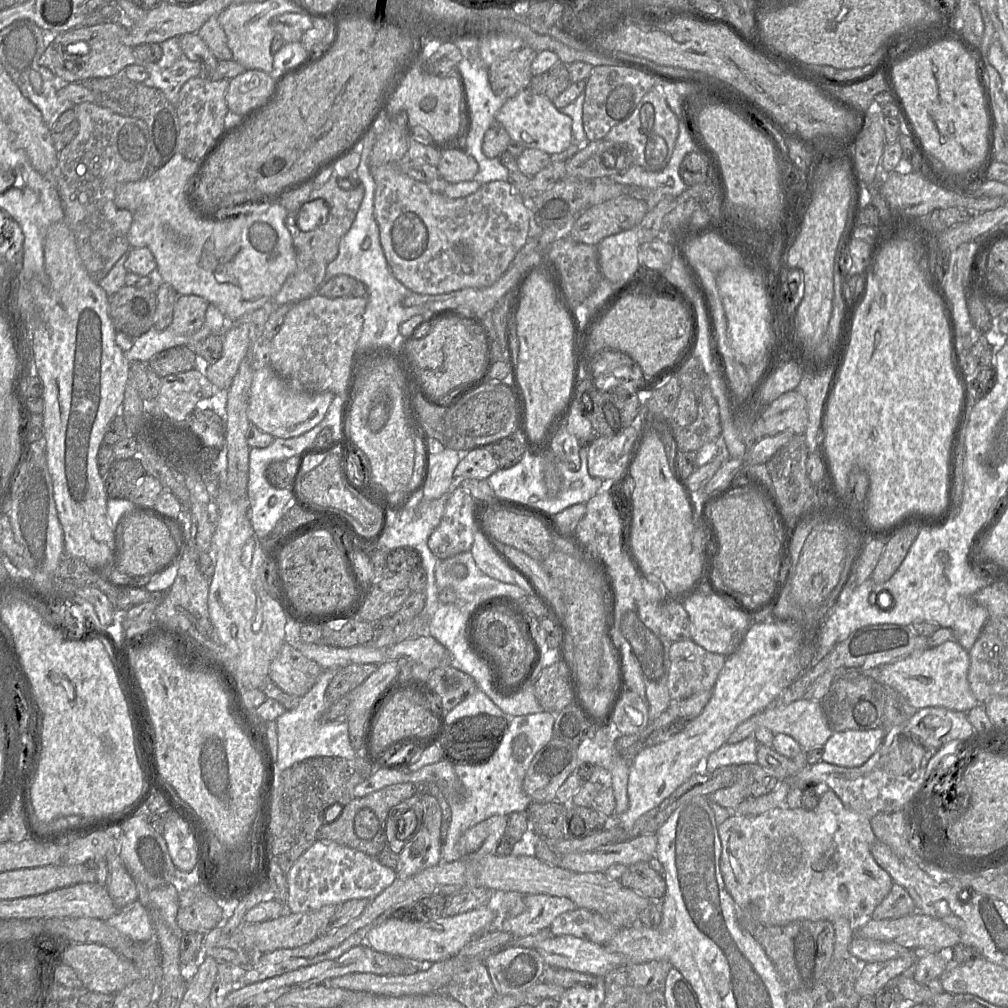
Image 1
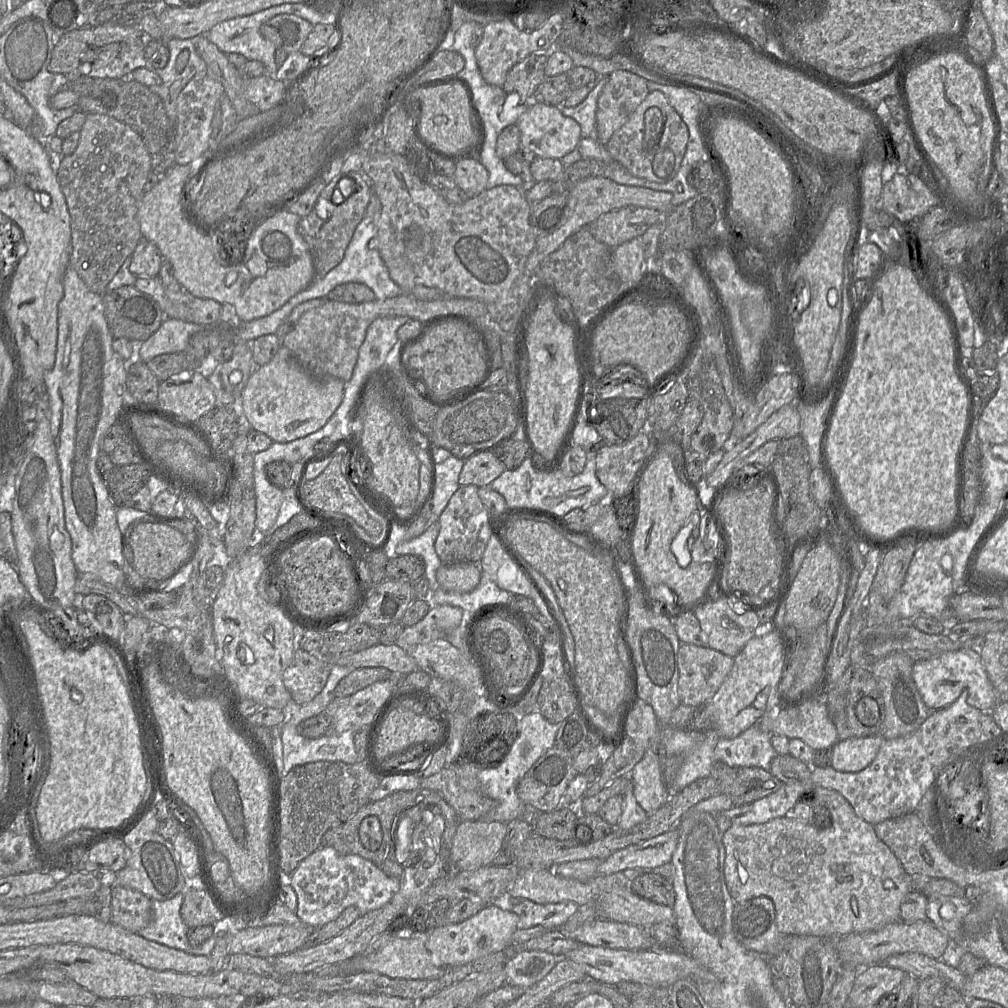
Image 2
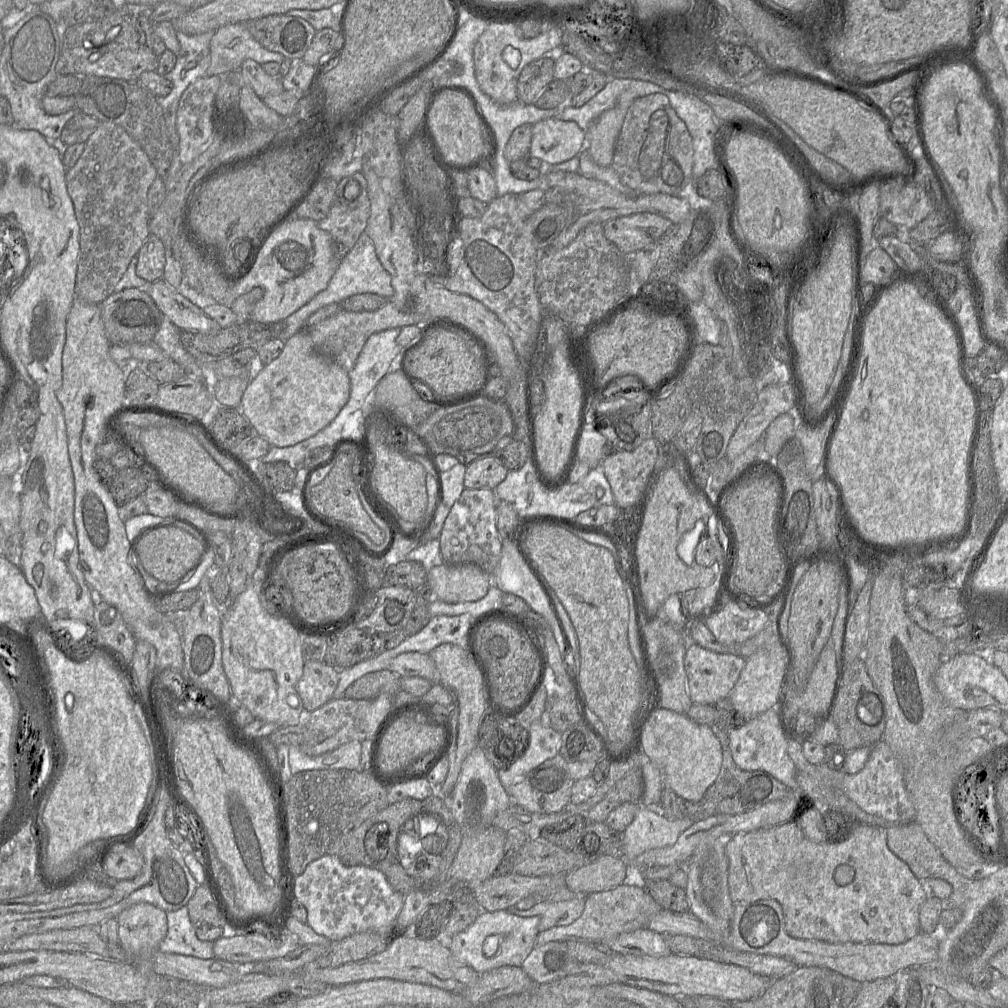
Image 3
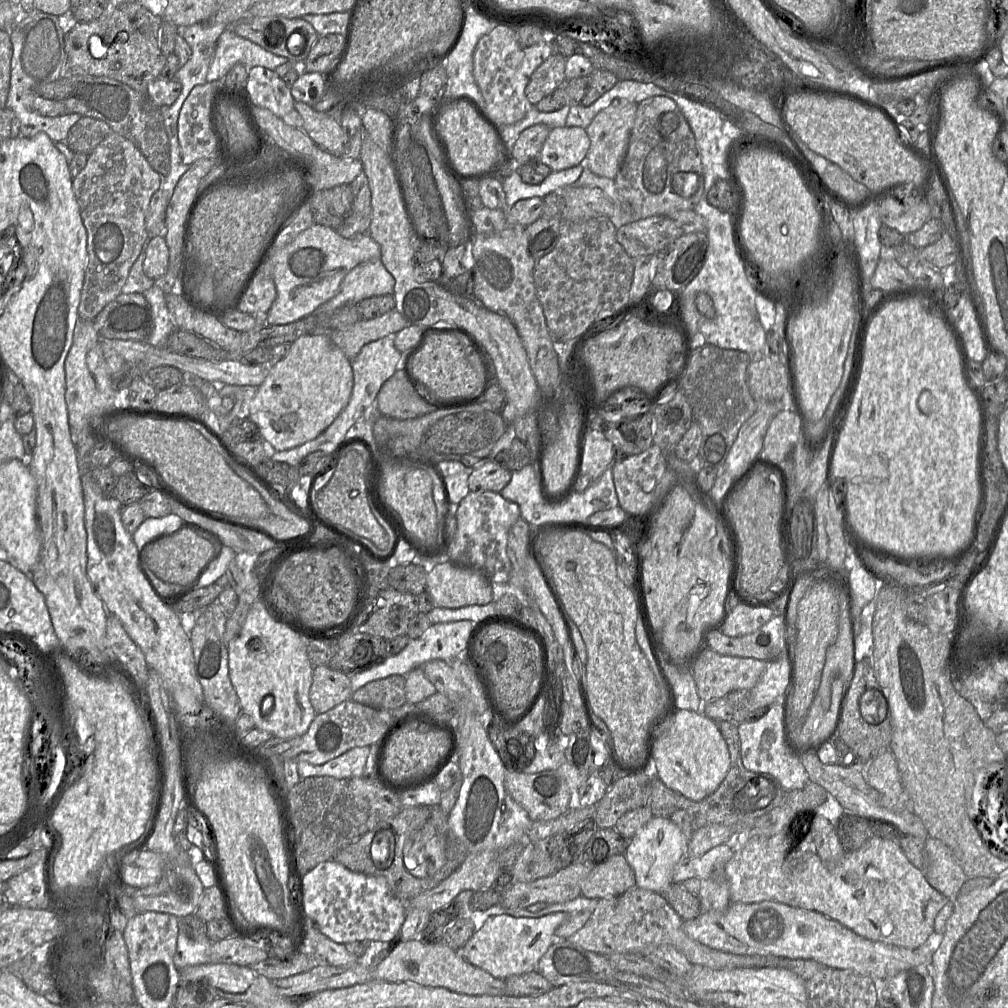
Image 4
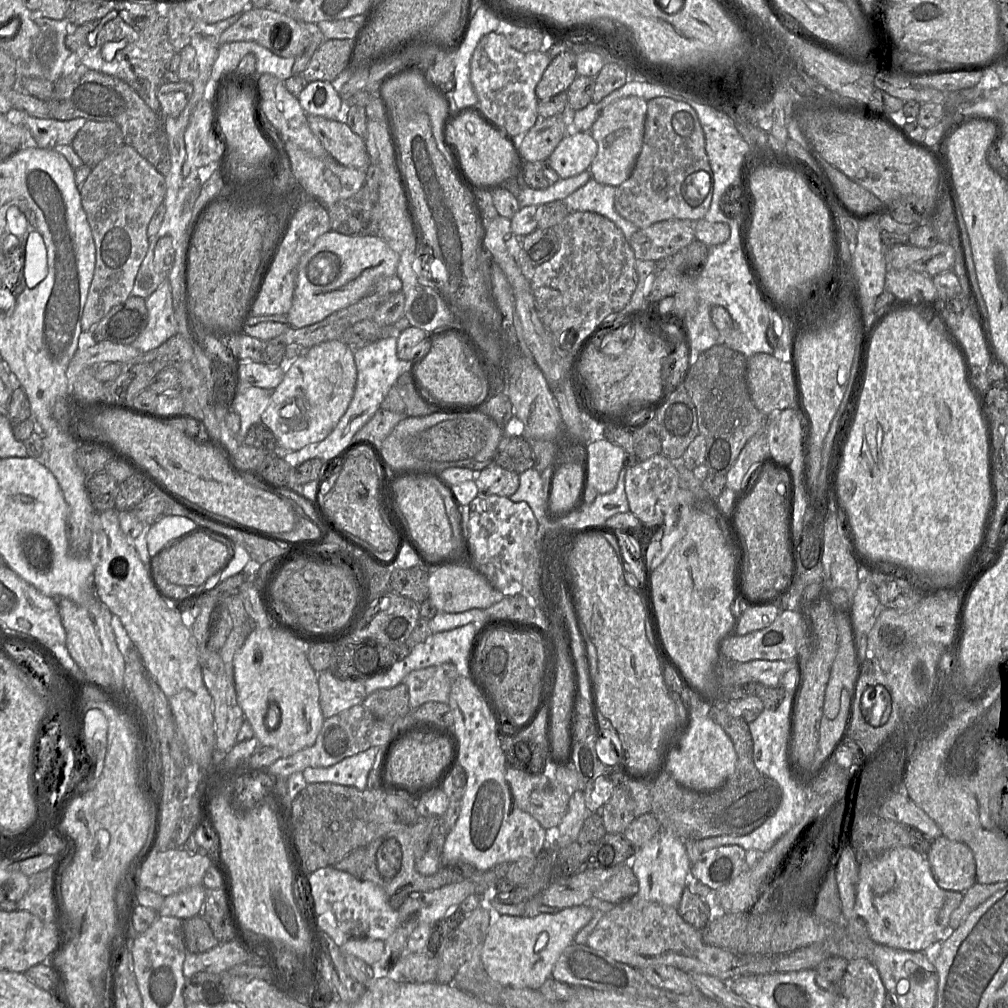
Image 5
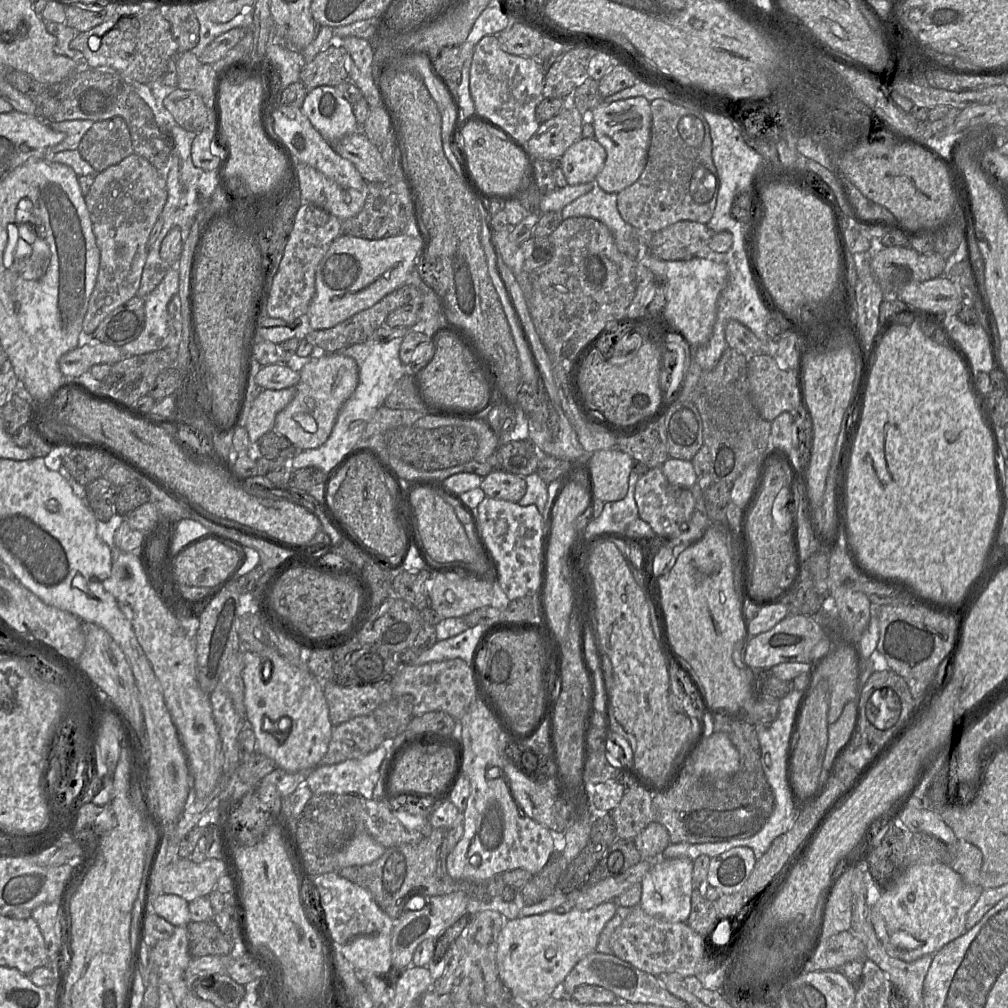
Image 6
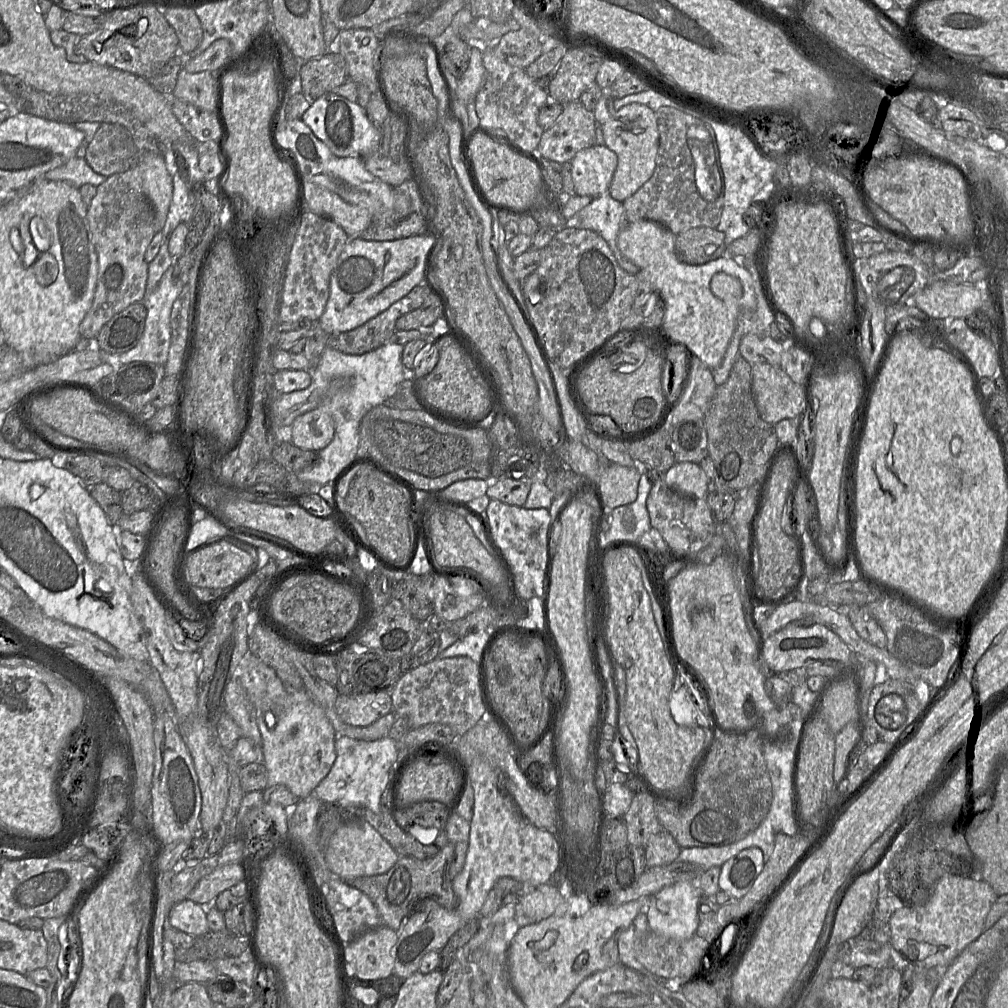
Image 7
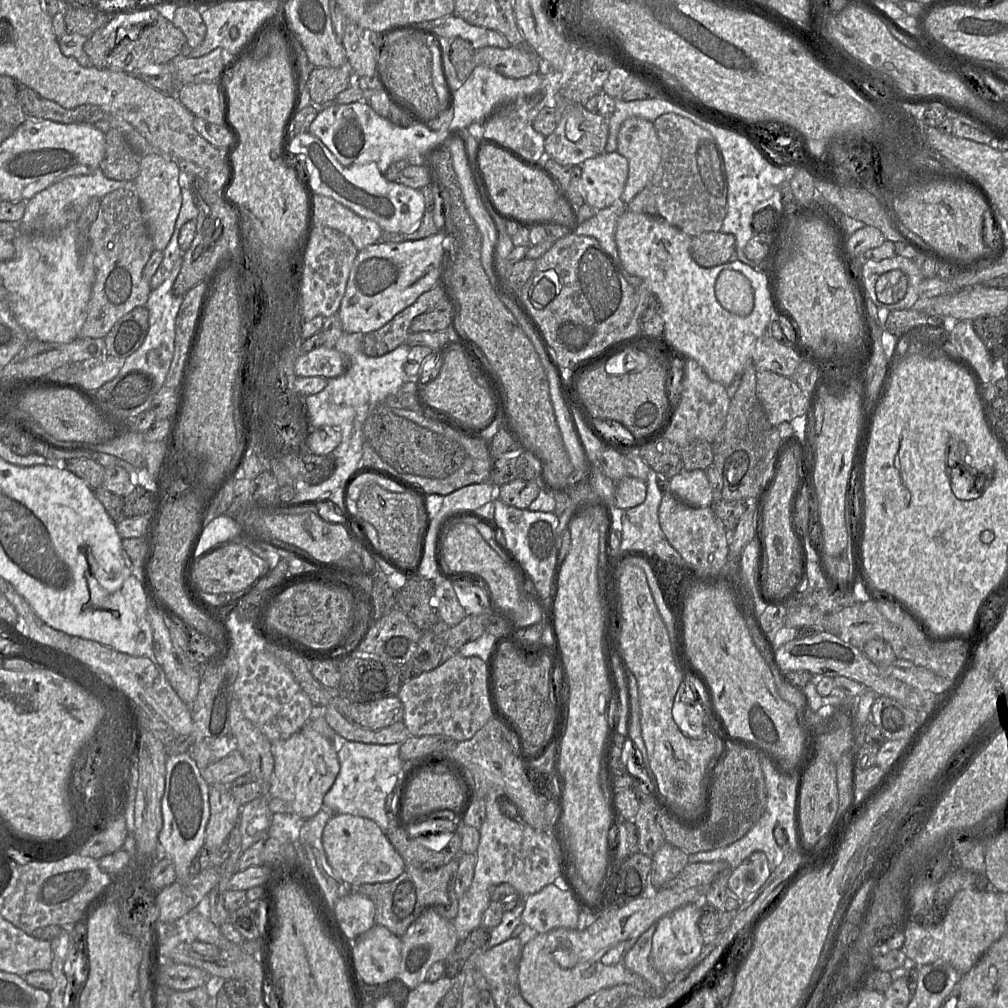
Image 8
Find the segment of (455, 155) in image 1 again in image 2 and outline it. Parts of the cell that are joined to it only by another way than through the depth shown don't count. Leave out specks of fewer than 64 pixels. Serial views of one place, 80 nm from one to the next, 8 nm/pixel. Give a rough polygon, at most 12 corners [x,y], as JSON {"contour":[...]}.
{"contour":[[476,158],[455,162],[453,179],[467,196],[485,191],[488,171]]}

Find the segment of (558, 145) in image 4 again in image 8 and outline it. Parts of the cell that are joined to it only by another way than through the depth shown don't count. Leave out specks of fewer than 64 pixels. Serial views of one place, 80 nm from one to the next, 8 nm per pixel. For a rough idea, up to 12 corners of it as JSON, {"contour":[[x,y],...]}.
{"contour":[[604,152],[581,165],[581,195],[600,210],[621,203],[628,161]]}

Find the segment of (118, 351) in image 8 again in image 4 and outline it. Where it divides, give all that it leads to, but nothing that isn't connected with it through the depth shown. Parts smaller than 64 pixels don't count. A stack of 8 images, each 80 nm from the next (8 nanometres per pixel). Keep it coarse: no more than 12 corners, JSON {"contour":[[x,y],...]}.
{"contour":[[121,293],[94,319],[100,339],[147,341],[151,307]]}

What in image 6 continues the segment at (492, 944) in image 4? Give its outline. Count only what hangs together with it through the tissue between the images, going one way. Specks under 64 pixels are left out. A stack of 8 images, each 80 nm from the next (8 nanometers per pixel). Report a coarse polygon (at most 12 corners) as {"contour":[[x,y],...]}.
{"contour":[[613,902],[507,920],[503,986],[526,1006],[561,994],[596,951]]}

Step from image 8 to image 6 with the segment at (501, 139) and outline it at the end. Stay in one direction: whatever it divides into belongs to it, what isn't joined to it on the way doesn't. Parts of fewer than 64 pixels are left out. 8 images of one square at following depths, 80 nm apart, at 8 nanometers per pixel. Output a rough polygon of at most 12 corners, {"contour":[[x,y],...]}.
{"contour":[[497,36],[474,49],[477,118],[525,145],[541,124],[543,66]]}

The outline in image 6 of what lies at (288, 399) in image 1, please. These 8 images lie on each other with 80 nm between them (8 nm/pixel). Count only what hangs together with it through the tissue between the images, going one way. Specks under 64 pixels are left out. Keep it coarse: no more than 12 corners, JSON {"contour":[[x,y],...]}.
{"contour":[[342,353],[303,363],[272,431],[299,449],[329,438],[358,385]]}

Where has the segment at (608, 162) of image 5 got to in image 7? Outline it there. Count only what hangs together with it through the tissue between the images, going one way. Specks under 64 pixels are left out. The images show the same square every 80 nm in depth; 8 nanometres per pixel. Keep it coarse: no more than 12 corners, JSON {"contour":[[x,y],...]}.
{"contour":[[655,111],[593,113],[618,159],[608,193],[623,203],[651,178],[659,149]]}

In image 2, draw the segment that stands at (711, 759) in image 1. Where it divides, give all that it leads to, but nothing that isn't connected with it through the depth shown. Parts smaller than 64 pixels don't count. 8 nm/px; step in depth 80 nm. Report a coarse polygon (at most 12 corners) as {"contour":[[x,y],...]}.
{"contour":[[751,726],[718,738],[714,762],[769,771],[773,735]]}

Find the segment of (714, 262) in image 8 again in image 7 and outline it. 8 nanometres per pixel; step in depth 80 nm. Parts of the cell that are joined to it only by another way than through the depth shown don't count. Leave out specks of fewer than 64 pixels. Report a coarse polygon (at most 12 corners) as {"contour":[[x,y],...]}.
{"contour":[[695,227],[676,235],[676,257],[691,265],[722,257],[727,237]]}

